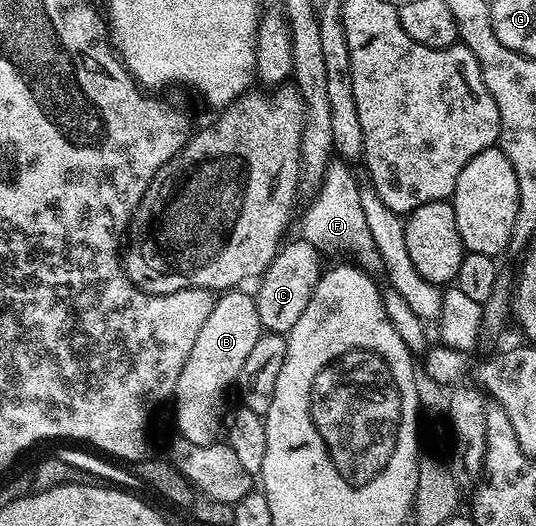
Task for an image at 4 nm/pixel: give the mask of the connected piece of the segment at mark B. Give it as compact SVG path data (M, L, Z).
M232 288L216 297L213 312L205 319L201 333L189 351L189 360L185 360L181 376L177 376L173 403L178 437L189 440L189 444L202 446L208 446L220 437L225 426L223 405L227 402L227 389L238 383L249 351L264 332L257 316L257 304L250 293L246 294L243 288Z

